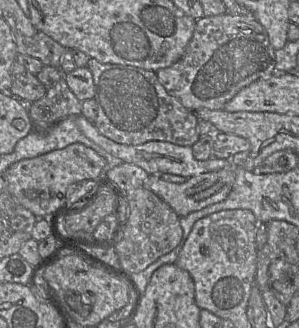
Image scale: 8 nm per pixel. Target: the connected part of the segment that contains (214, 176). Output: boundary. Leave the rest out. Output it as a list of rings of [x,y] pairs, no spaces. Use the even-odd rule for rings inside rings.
[[[222,169],[190,177],[184,183],[167,182],[151,174],[143,187],[166,202],[179,217],[184,217],[227,198],[234,182],[234,172]]]

